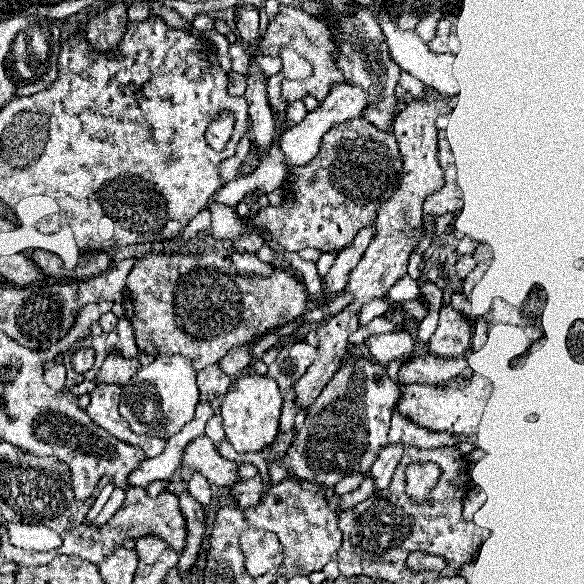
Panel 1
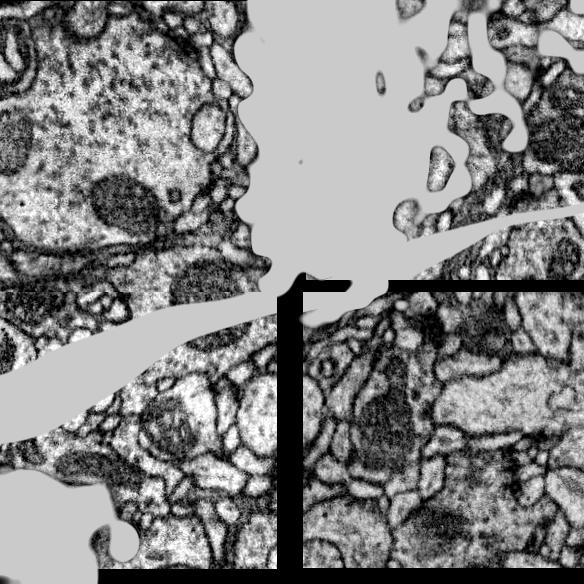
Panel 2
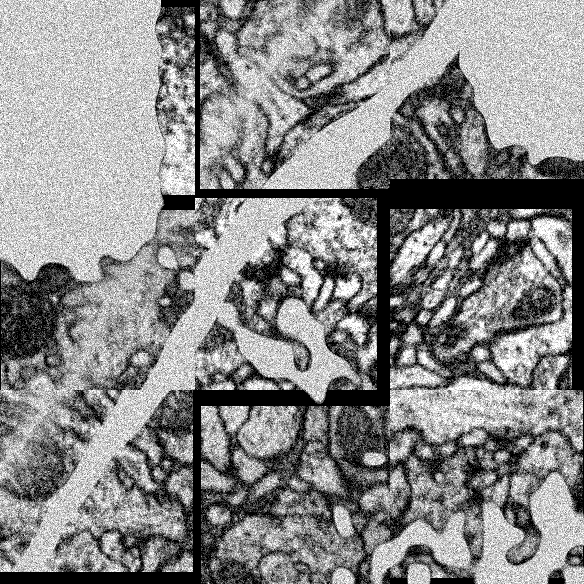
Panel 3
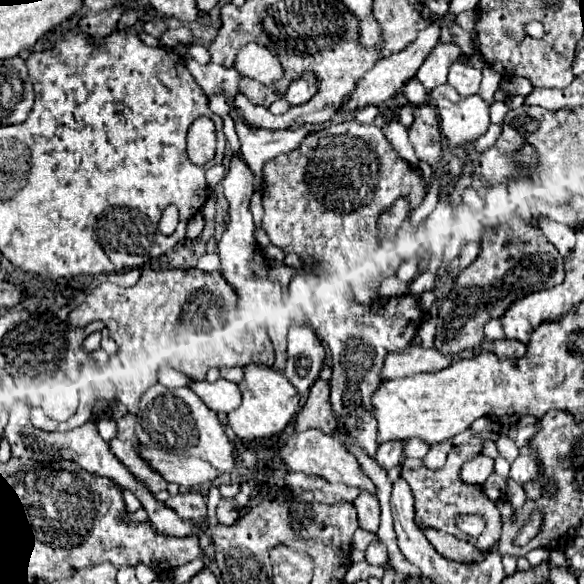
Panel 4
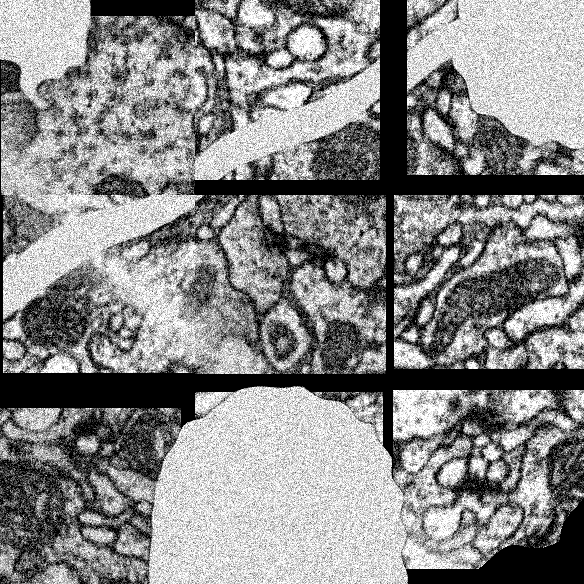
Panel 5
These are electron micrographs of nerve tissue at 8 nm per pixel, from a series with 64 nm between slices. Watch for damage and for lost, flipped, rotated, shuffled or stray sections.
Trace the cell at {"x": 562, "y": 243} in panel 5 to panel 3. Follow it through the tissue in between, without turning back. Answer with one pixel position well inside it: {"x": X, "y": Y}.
{"x": 541, "y": 251}

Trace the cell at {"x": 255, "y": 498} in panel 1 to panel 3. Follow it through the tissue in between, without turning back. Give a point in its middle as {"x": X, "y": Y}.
{"x": 289, "y": 502}

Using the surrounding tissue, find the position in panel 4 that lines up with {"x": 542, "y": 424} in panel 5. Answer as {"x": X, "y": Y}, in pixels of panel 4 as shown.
{"x": 557, "y": 416}

